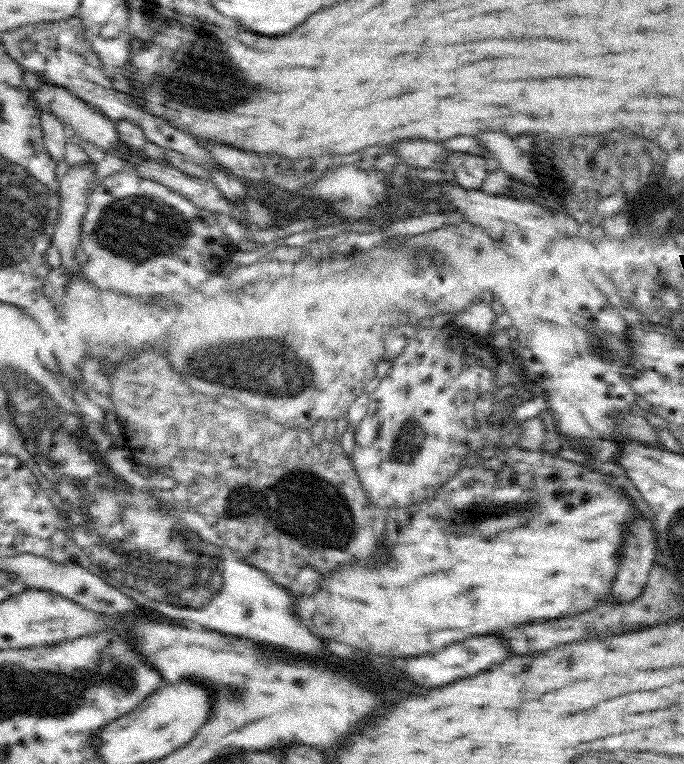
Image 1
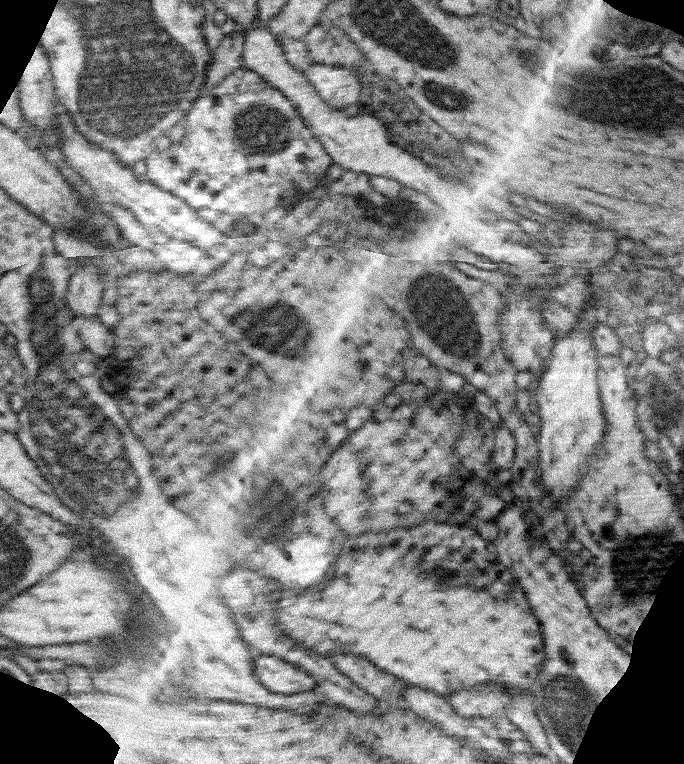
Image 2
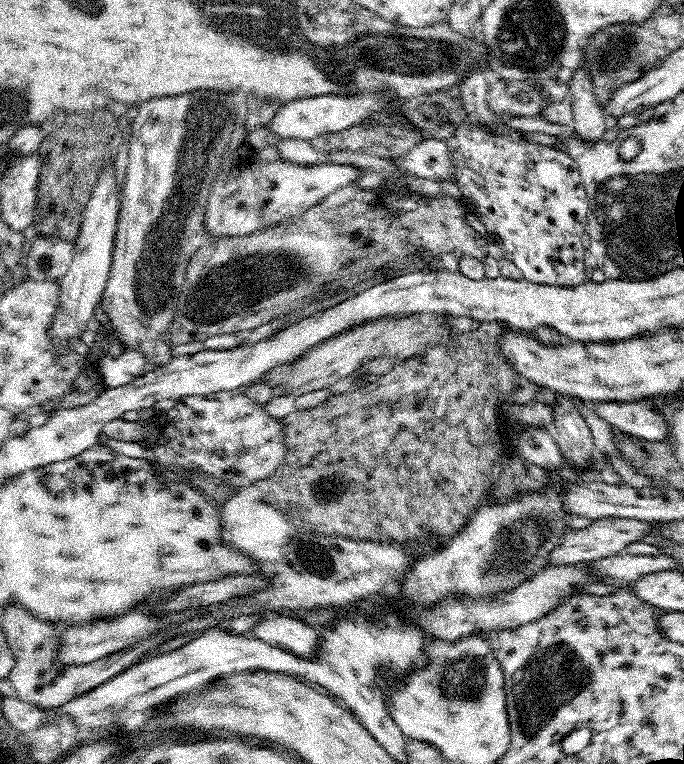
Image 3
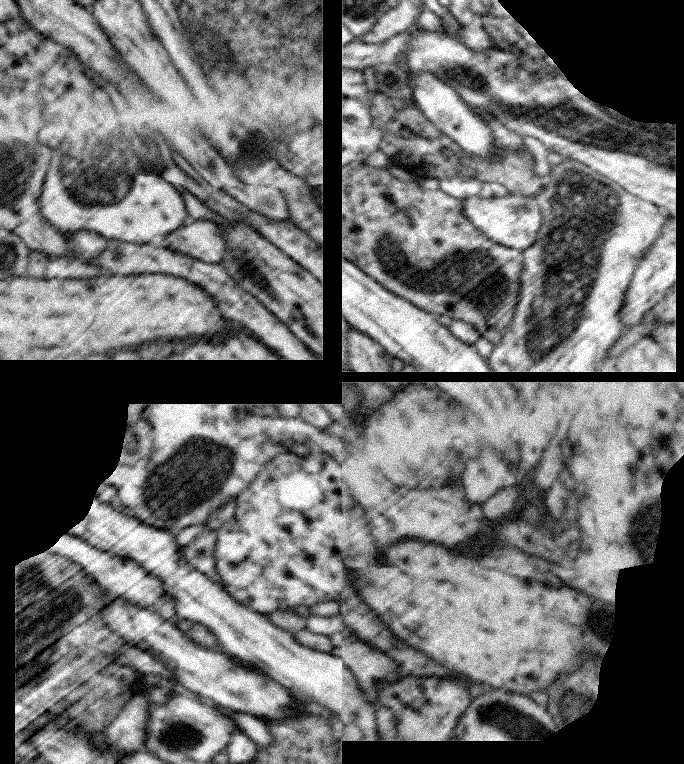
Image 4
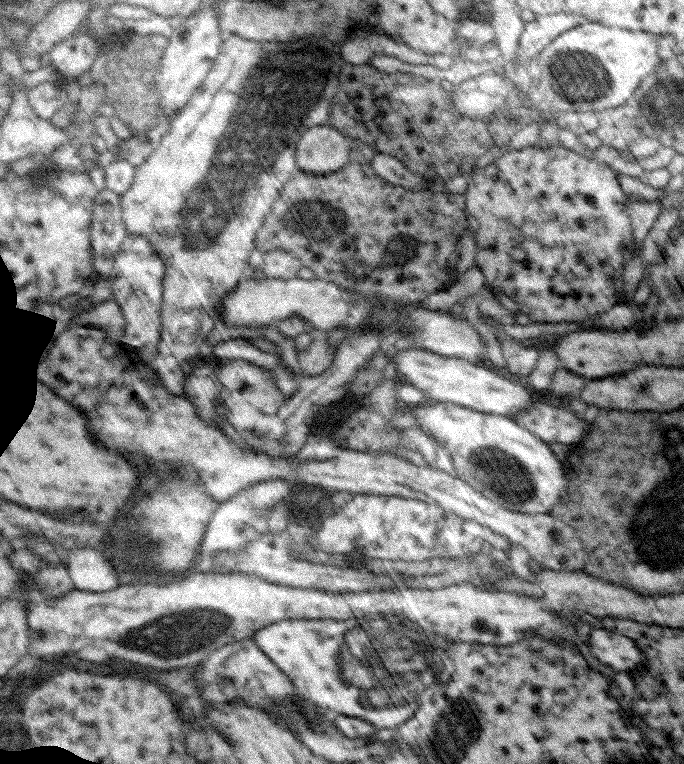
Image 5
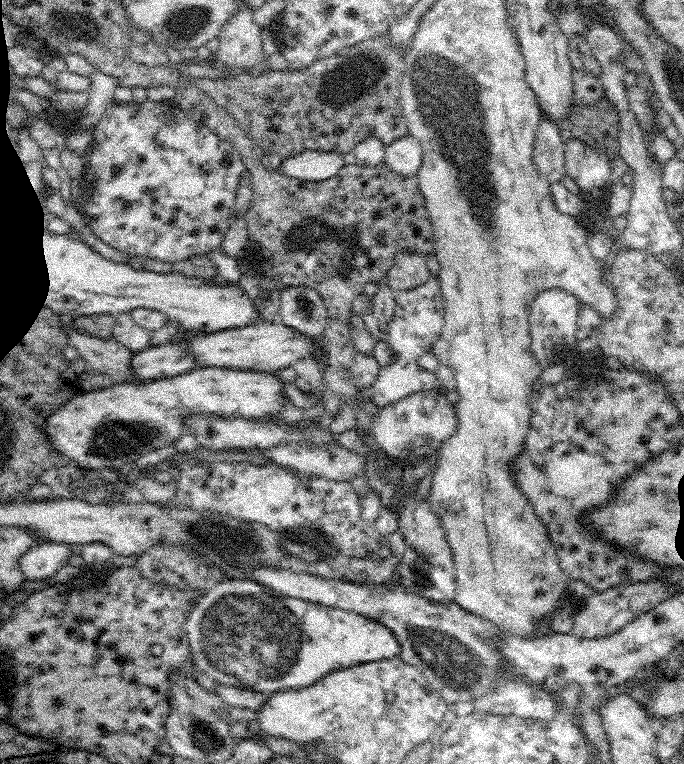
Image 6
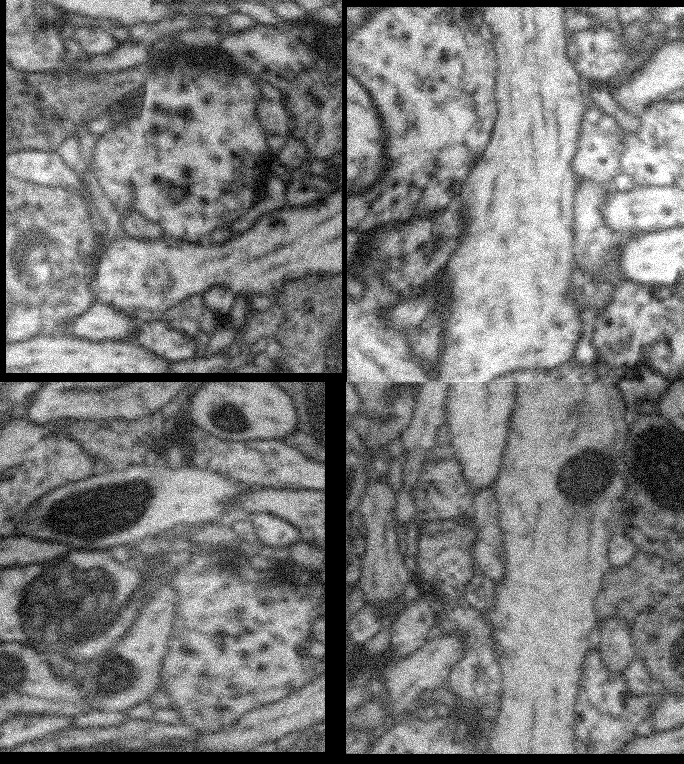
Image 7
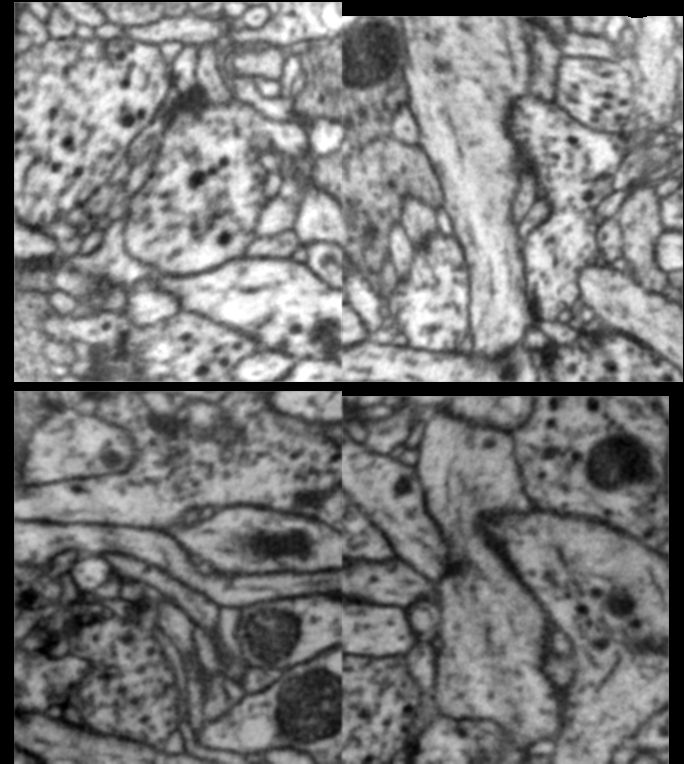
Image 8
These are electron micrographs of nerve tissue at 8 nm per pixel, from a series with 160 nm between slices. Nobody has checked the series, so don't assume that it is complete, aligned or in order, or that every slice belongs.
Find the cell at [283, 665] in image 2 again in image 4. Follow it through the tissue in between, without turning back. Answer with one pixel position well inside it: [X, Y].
[202, 240]

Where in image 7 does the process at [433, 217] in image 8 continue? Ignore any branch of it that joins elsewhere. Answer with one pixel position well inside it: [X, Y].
[616, 650]

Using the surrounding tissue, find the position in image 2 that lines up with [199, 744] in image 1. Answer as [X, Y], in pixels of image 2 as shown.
[39, 652]

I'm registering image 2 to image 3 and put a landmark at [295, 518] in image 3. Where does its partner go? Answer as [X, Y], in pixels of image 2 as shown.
[288, 537]

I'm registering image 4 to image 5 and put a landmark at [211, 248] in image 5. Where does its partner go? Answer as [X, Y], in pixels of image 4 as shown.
[528, 348]

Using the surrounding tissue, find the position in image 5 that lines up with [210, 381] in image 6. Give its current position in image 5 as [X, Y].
[452, 405]

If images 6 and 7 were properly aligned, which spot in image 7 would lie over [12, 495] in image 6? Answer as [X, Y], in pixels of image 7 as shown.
[315, 477]

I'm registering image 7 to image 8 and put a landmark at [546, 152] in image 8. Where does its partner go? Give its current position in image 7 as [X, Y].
[483, 542]

